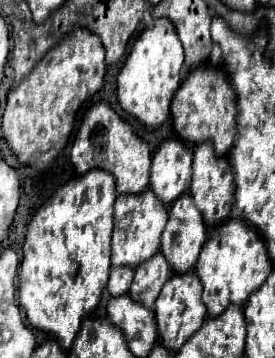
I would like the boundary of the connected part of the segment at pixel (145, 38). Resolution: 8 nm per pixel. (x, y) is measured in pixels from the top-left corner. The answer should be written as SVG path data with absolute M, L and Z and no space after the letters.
M165 18L157 20L153 28L147 28L135 42L117 76L117 96L121 108L137 118L145 128L157 130L169 118L169 106L173 94L181 86L183 70L183 46L177 38L173 24Z

